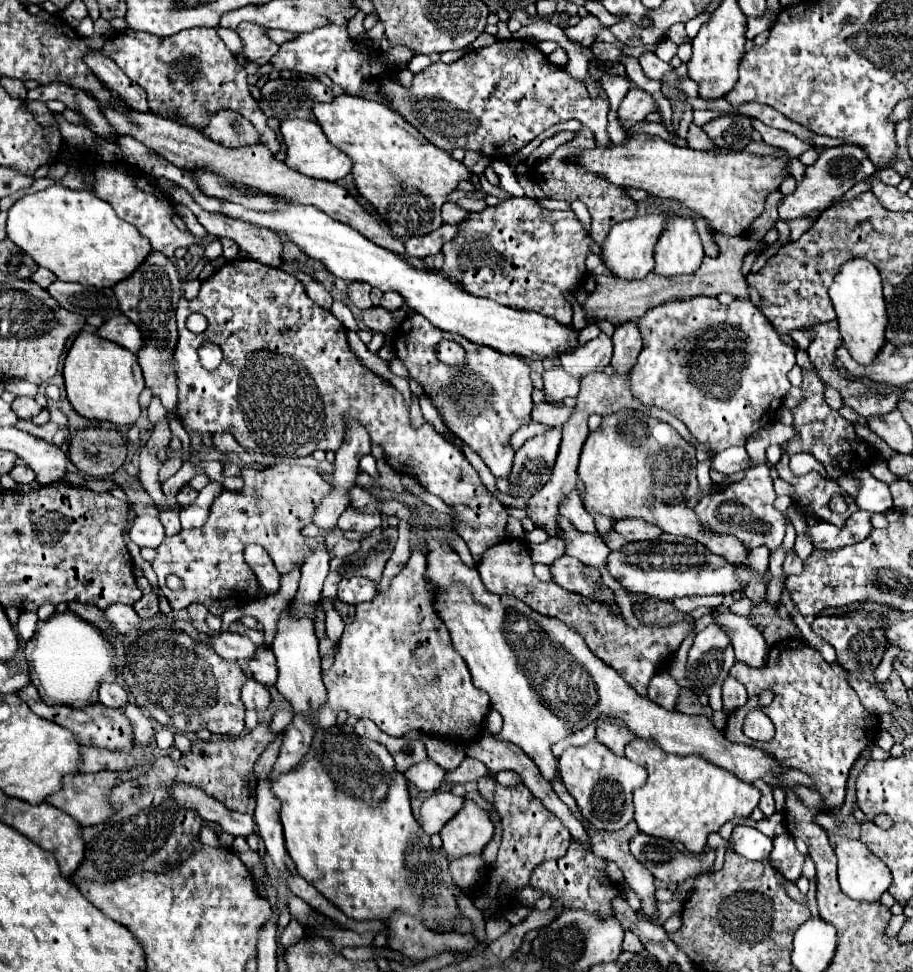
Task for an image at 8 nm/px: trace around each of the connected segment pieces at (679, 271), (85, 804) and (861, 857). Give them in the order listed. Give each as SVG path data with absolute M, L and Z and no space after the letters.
M673 214L667 232L655 246L655 274L659 276L683 276L693 274L703 262L703 244L691 222L691 218Z
M117 772L65 776L63 788L51 794L47 802L65 810L81 826L95 826L115 814L115 808L109 802L109 792L119 782L121 778Z
M841 838L835 846L841 890L853 900L879 900L891 884L889 868L861 842Z

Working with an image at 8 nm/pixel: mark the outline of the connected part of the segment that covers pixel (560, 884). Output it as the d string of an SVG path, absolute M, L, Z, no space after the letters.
M571 844L567 856L539 864L531 876L531 886L553 896L553 906L561 908L583 908L587 912L599 912L599 916L611 914L611 892L619 892L617 886L599 884L599 868L605 870L605 860L597 858L593 852L581 848L581 844Z

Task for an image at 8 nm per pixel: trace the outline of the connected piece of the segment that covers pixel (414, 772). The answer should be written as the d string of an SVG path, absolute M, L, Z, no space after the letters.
M423 760L415 766L411 766L407 772L405 772L405 778L415 784L419 790L423 792L431 792L431 790L439 790L439 784L445 776L445 770L439 768L435 762L431 760Z

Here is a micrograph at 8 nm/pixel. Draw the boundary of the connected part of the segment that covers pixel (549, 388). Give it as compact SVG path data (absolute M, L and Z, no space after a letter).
M555 366L551 370L545 370L545 402L559 404L567 396L577 396L579 392L579 380L575 380L569 372L565 372L561 366Z

